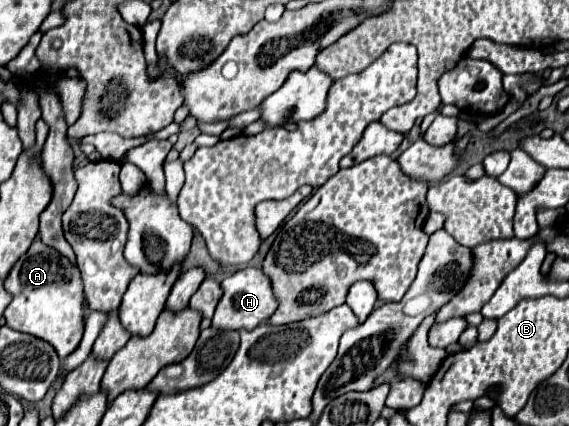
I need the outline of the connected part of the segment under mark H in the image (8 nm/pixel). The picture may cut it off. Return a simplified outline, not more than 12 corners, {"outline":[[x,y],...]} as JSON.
{"outline":[[245,268],[221,282],[213,328],[253,330],[277,310],[269,276]]}

